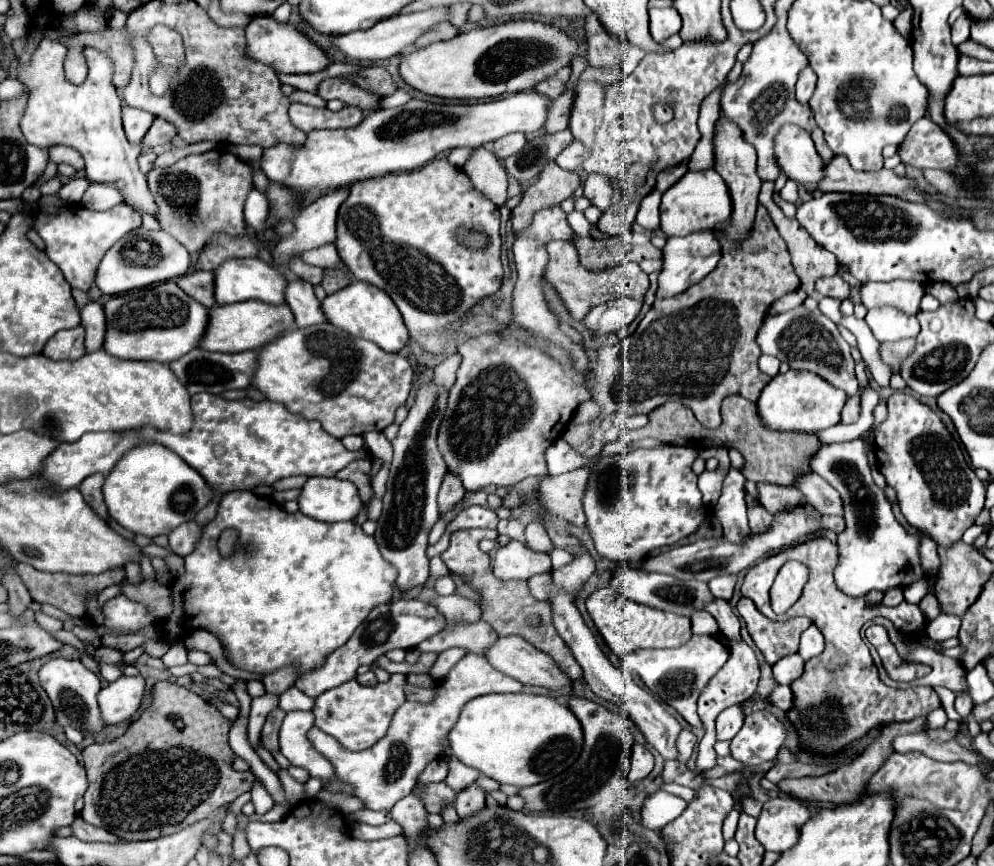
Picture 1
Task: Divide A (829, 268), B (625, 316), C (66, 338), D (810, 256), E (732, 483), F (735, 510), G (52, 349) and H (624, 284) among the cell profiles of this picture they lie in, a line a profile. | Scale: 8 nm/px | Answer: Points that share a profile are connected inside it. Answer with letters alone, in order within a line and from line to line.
A D
B
C G
E F
H

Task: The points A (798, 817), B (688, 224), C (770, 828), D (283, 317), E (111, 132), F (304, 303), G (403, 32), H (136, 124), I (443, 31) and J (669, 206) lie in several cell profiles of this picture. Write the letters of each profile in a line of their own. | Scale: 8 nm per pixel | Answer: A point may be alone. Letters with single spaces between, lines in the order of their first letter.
A C
B J
D
E
F
G
H
I

